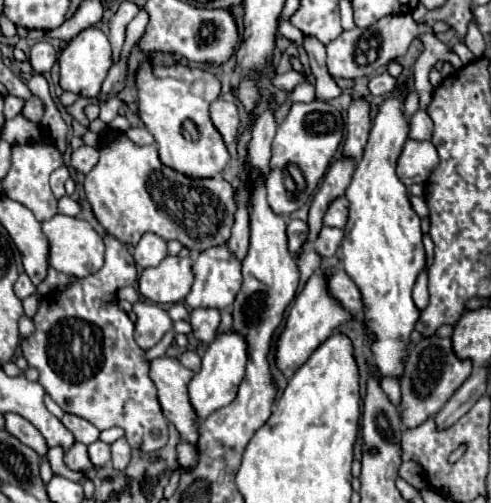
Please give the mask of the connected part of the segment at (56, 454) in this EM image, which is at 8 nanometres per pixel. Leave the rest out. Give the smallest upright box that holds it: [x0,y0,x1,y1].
[47,447,83,479]

